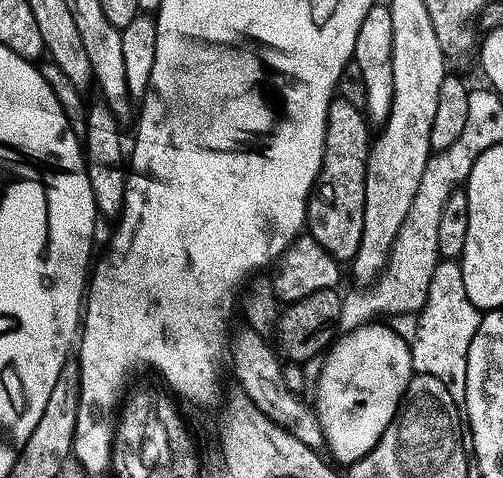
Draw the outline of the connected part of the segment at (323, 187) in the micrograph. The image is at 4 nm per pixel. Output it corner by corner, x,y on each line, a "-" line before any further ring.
340,96
333,99
329,115
327,116
327,144
323,156
323,168
317,177
317,189
309,199
308,233
336,262
342,264
352,263
359,252
359,246
363,244
363,232
365,228
365,213
367,212
367,168
369,167
369,152
371,149
371,136
369,138
371,123
366,111
349,104

